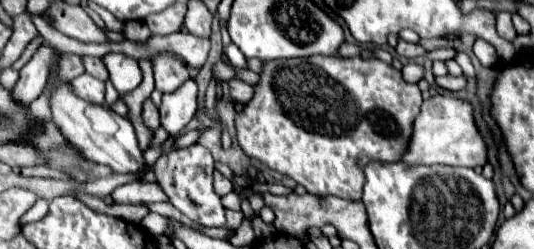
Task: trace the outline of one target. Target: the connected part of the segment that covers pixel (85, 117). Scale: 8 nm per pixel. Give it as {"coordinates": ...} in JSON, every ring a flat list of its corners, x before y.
{"coordinates":[[60,53,50,65,48,73,48,85,50,85,50,109,52,109,52,119,58,125,60,133,64,133,64,139,80,149,86,159,98,161,104,165,110,165,116,173,130,173,130,171,140,171,144,167,142,151,136,141,136,131,132,129,132,123,126,117,120,117,108,105,94,105,84,99,80,99,72,85,68,81,60,79]]}

